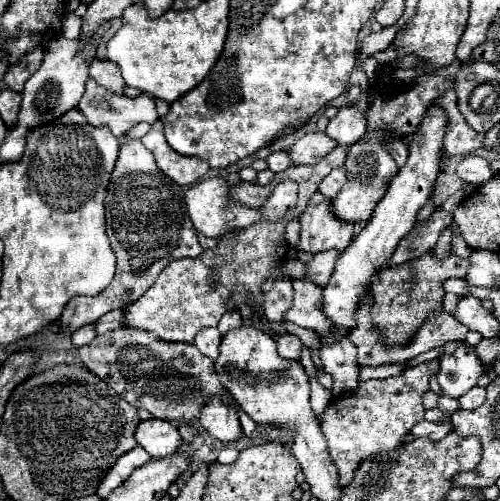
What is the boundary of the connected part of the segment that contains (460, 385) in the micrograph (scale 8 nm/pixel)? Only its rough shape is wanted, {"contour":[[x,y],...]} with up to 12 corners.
{"contour":[[470,345],[442,359],[438,383],[460,397],[476,385],[482,361]]}

